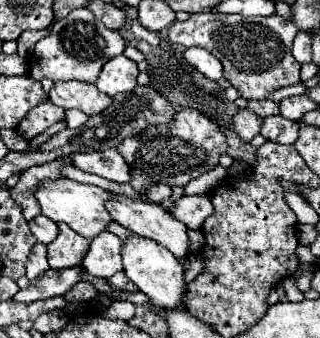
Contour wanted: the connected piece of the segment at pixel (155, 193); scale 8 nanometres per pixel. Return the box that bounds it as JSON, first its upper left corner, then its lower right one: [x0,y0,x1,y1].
[144,184,170,202]

